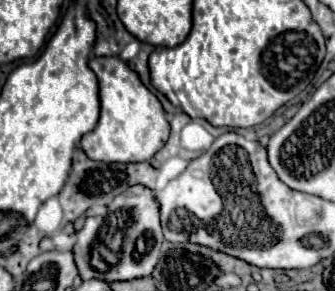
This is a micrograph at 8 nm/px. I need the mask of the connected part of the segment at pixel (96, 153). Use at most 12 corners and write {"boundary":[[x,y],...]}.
{"boundary":[[91,58],[101,118],[81,138],[99,162],[145,162],[169,122],[127,62]]}

